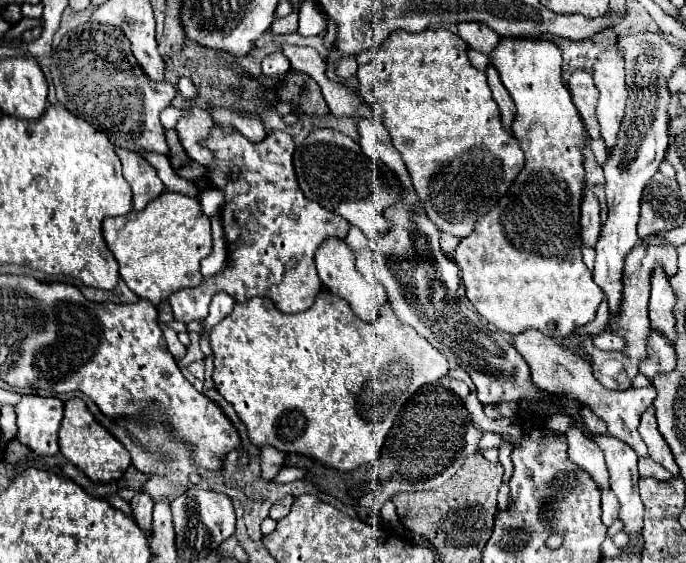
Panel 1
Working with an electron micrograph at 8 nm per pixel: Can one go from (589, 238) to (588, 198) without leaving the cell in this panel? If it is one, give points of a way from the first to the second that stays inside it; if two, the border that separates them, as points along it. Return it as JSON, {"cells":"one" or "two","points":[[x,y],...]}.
{"cells":"one","points":[[594,227]]}

